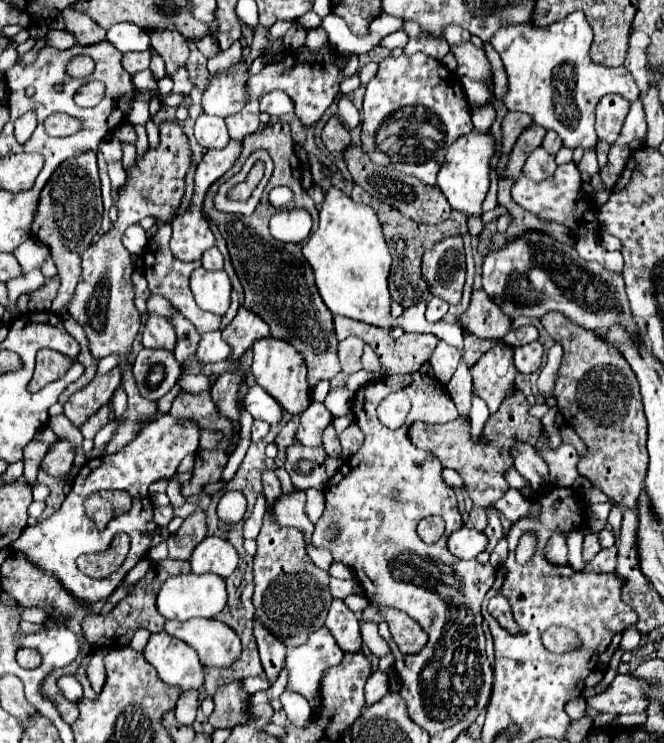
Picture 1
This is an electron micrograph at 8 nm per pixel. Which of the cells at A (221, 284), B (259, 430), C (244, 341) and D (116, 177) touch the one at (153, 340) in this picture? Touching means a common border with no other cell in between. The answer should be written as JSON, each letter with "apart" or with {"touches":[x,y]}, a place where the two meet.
{"A":"apart","B":"apart","C":"apart","D":"apart"}

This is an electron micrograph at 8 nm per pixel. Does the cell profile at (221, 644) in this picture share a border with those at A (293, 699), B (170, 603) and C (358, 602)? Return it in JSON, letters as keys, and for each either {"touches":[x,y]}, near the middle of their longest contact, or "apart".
{"A":"apart","B":{"touches":[189,618]},"C":"apart"}

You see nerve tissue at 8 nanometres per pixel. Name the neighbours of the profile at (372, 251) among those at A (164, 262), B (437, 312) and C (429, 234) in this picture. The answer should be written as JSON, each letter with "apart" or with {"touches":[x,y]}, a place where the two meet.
{"A":"apart","B":{"touches":[425,312]},"C":{"touches":[384,239]}}

